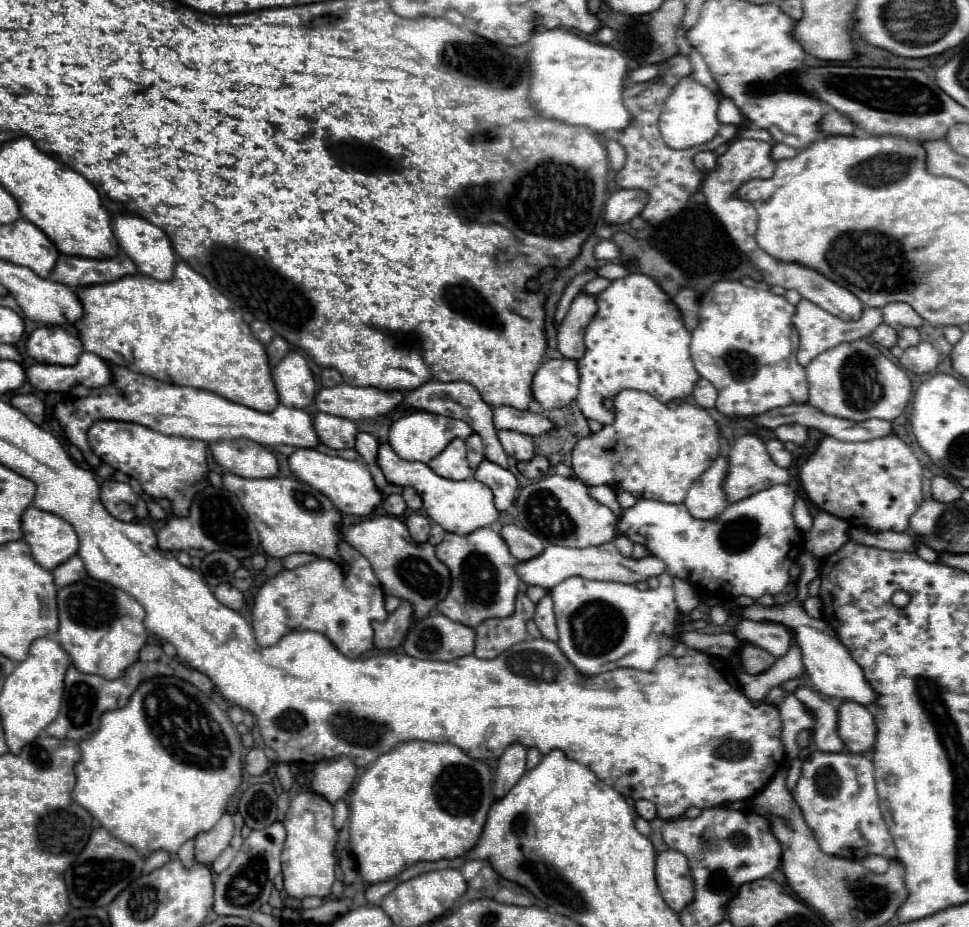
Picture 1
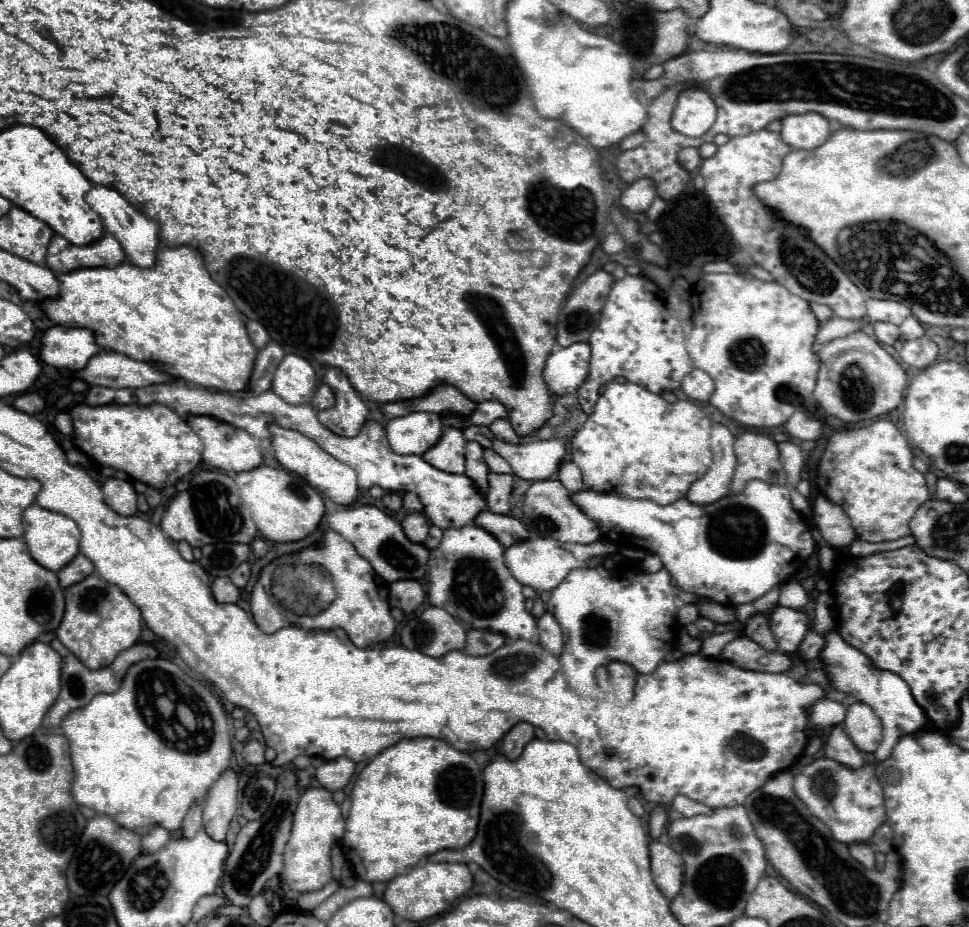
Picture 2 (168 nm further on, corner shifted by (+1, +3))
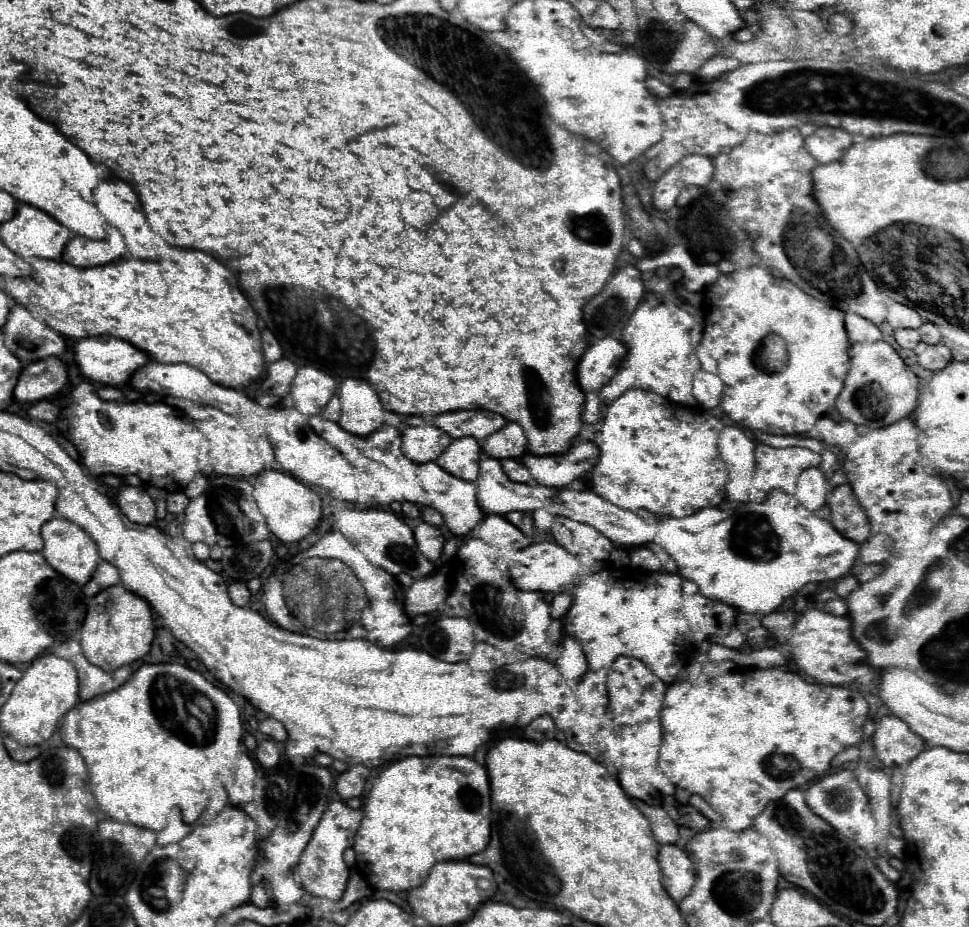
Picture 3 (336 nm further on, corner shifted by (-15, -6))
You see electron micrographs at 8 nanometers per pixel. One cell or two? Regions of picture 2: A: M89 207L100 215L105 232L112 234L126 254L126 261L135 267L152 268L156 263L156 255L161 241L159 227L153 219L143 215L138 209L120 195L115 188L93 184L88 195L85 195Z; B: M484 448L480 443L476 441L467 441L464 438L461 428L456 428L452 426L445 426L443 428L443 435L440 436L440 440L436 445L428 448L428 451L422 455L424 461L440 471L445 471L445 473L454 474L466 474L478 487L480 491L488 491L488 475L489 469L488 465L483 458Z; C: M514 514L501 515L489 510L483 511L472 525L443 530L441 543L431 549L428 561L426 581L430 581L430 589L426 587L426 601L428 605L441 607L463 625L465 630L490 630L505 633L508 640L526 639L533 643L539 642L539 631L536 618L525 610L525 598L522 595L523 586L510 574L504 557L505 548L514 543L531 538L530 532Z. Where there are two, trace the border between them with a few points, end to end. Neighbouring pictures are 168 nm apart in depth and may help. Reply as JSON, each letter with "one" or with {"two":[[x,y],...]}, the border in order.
{"A":"one","B":{"two":[[467,441],[464,448],[465,473]]},"C":{"two":[[474,524],[482,526],[504,548]]}}

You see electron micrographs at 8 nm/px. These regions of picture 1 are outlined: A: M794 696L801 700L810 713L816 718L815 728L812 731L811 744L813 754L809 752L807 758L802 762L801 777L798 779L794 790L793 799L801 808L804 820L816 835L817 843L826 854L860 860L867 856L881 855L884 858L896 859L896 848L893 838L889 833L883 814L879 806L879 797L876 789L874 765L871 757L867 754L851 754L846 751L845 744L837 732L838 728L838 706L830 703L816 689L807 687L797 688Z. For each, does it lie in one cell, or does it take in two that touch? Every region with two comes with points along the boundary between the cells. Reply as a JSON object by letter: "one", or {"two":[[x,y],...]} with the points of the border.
{"A":{"two":[[814,749],[827,752],[846,752]]}}

